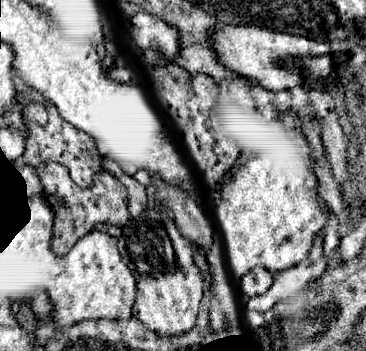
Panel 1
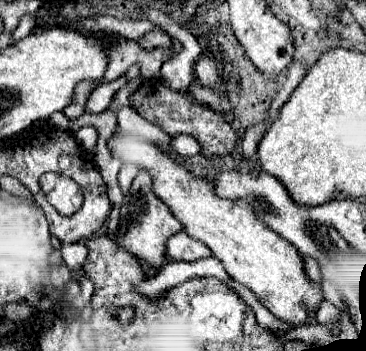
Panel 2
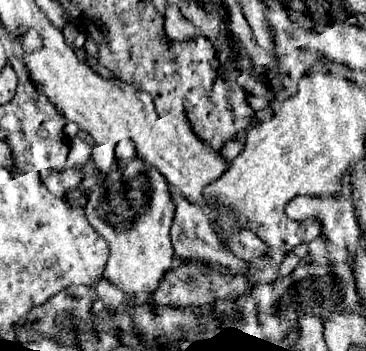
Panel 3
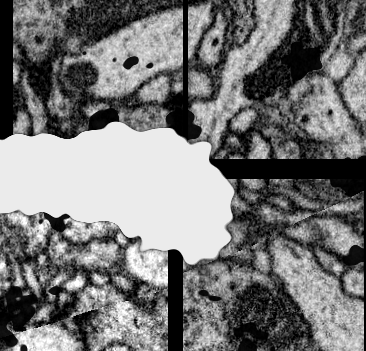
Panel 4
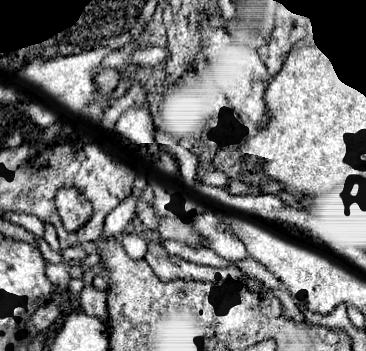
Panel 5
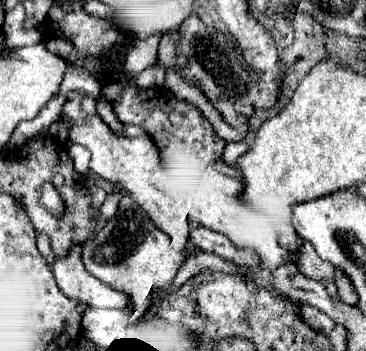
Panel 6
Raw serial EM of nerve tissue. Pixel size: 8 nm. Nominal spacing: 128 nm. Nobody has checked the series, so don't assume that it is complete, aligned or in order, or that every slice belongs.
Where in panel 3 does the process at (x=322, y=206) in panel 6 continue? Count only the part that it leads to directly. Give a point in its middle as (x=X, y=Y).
(x=338, y=224)

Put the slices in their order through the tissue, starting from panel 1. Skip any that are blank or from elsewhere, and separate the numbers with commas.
1, 3, 6, 2, 5, 4

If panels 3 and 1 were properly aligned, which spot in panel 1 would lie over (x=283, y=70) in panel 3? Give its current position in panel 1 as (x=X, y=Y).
(x=251, y=102)

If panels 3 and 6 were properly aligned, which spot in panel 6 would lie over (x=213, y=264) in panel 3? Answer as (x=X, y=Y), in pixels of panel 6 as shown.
(x=228, y=282)

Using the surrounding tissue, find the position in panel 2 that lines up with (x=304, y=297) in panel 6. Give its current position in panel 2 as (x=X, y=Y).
(x=296, y=309)

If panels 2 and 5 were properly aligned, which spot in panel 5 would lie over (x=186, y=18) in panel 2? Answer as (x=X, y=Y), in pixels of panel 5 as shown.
(x=138, y=45)

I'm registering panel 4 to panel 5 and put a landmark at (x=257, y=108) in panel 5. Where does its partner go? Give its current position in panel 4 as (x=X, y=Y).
(x=311, y=103)

